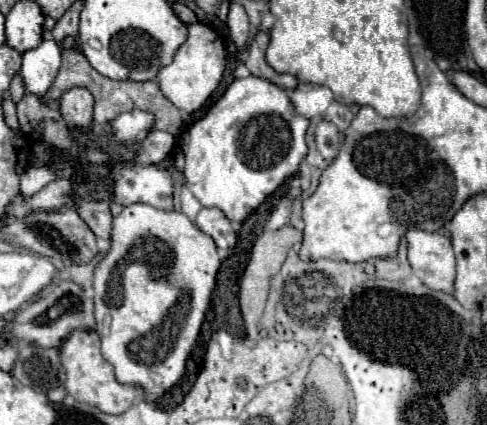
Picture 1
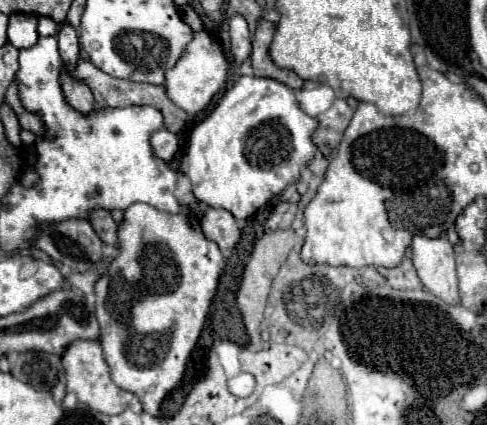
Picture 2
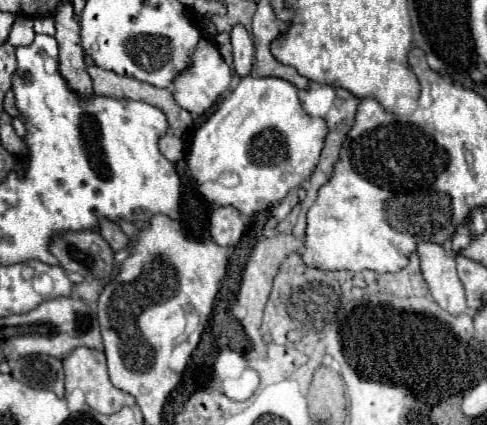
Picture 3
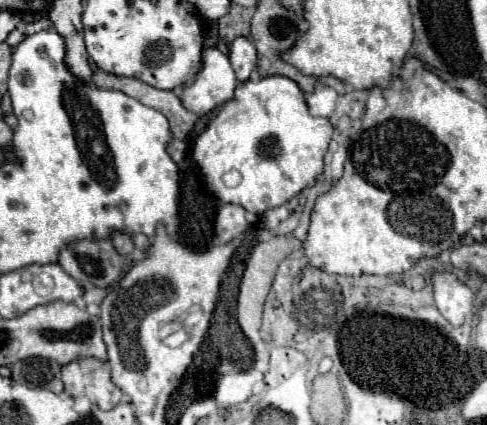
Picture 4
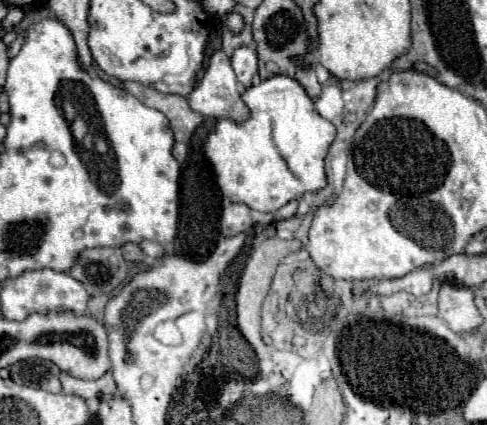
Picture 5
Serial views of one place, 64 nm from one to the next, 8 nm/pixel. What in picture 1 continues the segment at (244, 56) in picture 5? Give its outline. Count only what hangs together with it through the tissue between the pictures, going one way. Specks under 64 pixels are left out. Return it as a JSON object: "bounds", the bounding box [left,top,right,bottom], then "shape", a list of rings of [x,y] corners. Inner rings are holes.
{"bounds":[226,2,250,48],"shape":[[[230,2],[228,22],[226,24],[228,24],[230,38],[234,40],[234,44],[238,48],[244,48],[246,46],[246,40],[248,40],[248,30],[250,30],[250,24],[248,24],[248,16],[246,16],[244,6],[240,6],[238,2]]]}

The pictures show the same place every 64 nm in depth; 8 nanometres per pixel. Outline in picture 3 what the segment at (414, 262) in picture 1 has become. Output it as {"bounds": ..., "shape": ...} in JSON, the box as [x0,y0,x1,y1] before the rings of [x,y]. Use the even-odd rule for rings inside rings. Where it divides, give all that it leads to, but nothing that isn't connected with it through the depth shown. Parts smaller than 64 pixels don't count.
{"bounds":[416,242,466,314],"shape":[[[420,242],[416,254],[432,298],[450,314],[466,312],[466,296],[456,274],[454,256],[450,256],[442,244],[434,242]]]}

